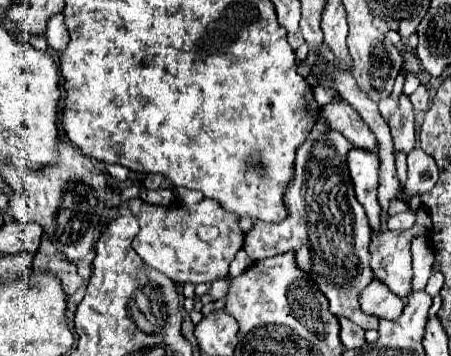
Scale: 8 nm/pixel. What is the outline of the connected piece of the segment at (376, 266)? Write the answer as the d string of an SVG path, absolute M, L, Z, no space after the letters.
M420 204L418 212L416 212L416 224L408 232L392 232L392 230L382 230L382 228L372 232L372 240L370 240L370 246L368 246L372 272L382 284L386 284L400 298L406 298L410 294L410 290L412 290L412 238L430 232L430 228L432 228L432 222L430 222L428 210L424 210L424 204Z

